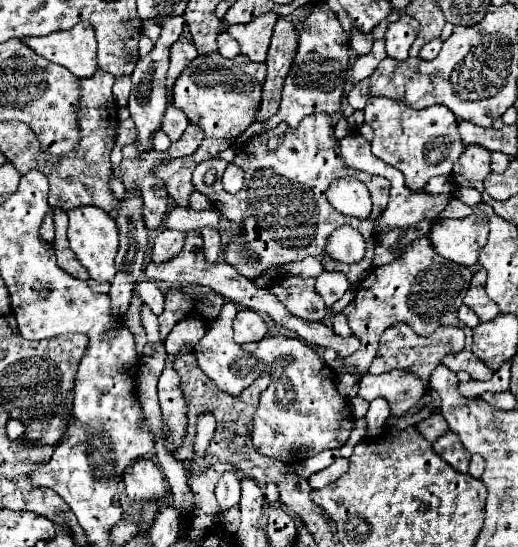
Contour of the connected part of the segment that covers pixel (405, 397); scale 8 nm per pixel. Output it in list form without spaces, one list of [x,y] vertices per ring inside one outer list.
[[[391,371],[383,375],[367,373],[359,381],[359,397],[363,397],[365,401],[385,397],[391,405],[390,415],[396,417],[413,407],[425,391],[427,383],[405,371]]]

